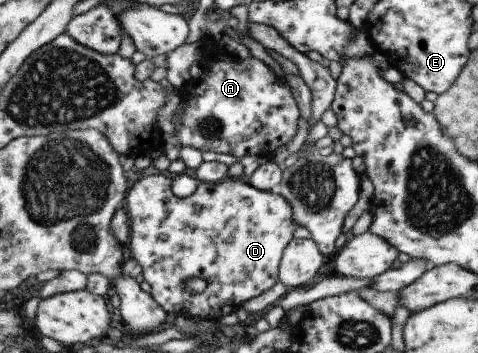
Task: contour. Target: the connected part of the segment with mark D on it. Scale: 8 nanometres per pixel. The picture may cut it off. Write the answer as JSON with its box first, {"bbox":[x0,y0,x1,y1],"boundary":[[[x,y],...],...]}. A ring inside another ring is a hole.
{"bbox":[128,173,300,321],"boundary":[[[164,173],[153,174],[138,180],[132,187],[132,191],[128,194],[128,212],[132,215],[133,236],[128,244],[128,254],[144,267],[145,279],[151,284],[153,296],[160,302],[160,305],[166,309],[168,313],[184,315],[188,318],[210,319],[220,321],[223,317],[236,313],[242,309],[244,303],[248,303],[250,299],[262,295],[268,289],[272,289],[278,281],[280,281],[281,263],[288,246],[295,240],[294,233],[300,227],[300,223],[296,223],[296,213],[292,207],[292,201],[288,201],[282,193],[276,193],[275,190],[264,191],[258,189],[250,181],[244,181],[241,178],[228,178],[220,183],[202,182],[198,189],[189,197],[182,199],[174,193],[172,189],[172,177],[164,175]],[[194,277],[201,277],[207,280],[207,288],[201,293],[194,293],[186,287],[186,283]]]}

